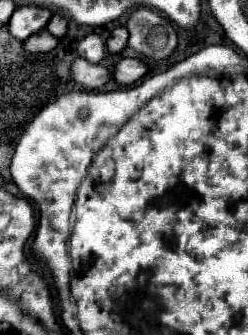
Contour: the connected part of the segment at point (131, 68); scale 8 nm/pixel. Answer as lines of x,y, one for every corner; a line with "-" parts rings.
121,59
115,65
115,81
121,85
133,85
135,81
139,81
143,75
147,73
147,67
141,59

